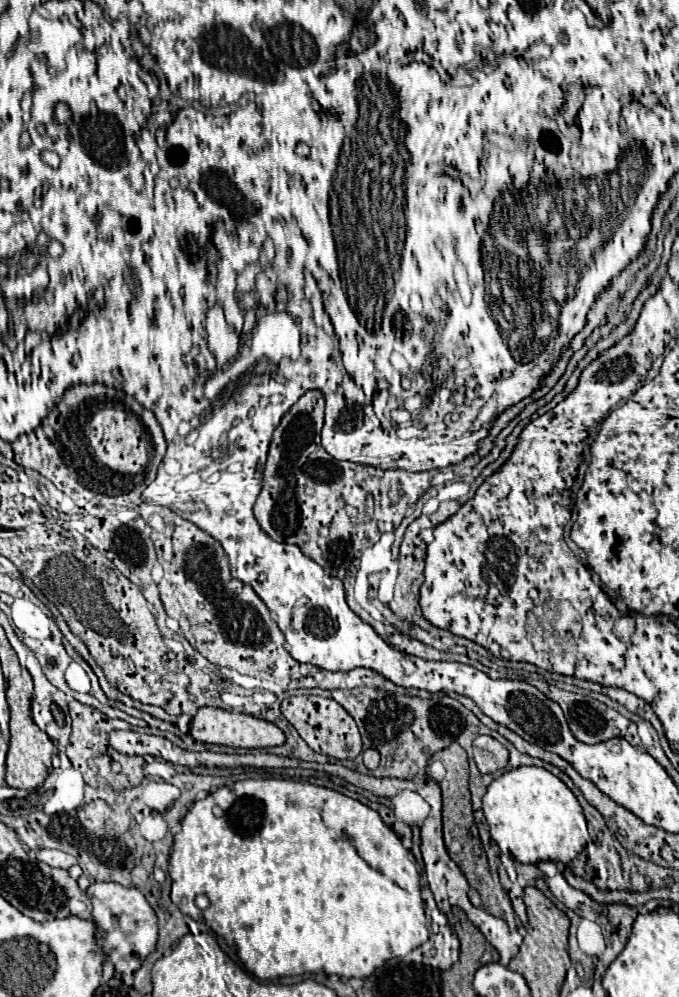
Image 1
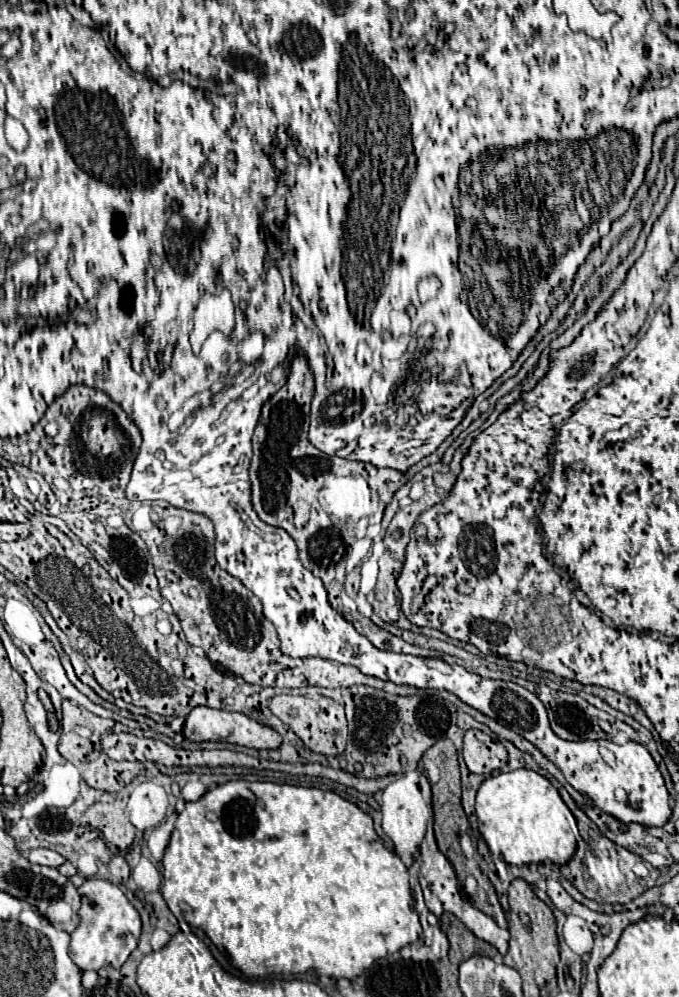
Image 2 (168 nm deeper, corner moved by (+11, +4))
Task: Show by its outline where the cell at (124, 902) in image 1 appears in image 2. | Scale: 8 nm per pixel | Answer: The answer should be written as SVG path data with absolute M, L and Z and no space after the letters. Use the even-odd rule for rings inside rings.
M89 878L79 886L81 908L79 926L71 932L69 956L81 970L99 970L105 966L121 968L127 956L137 948L141 934L141 918L123 890L113 882Z

